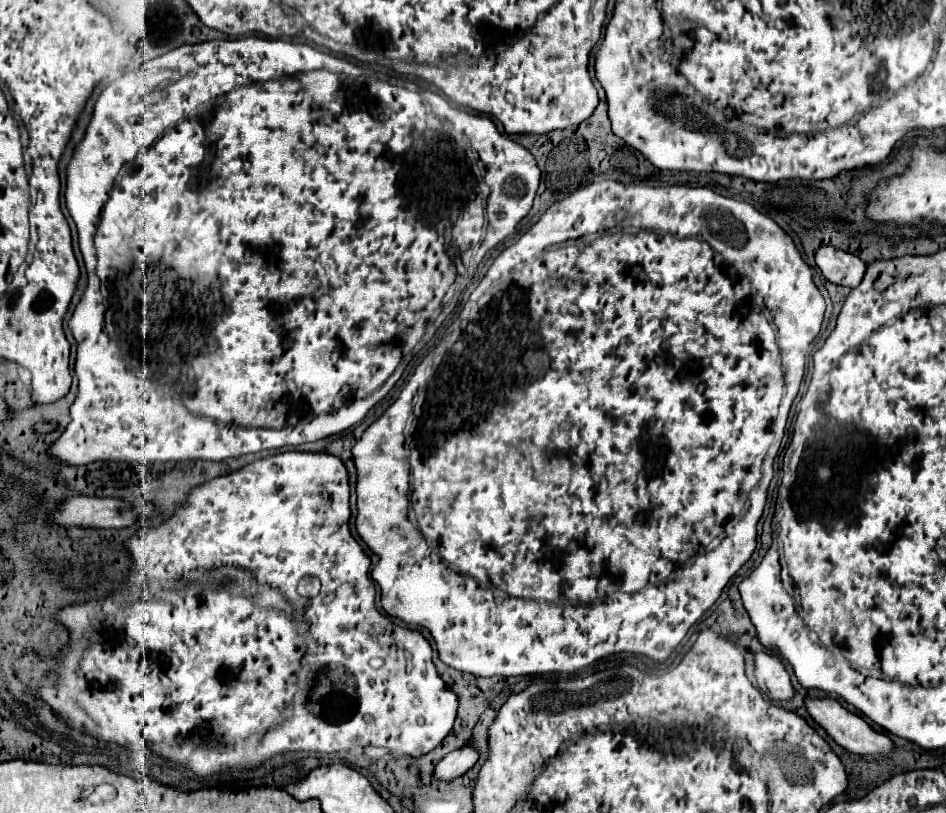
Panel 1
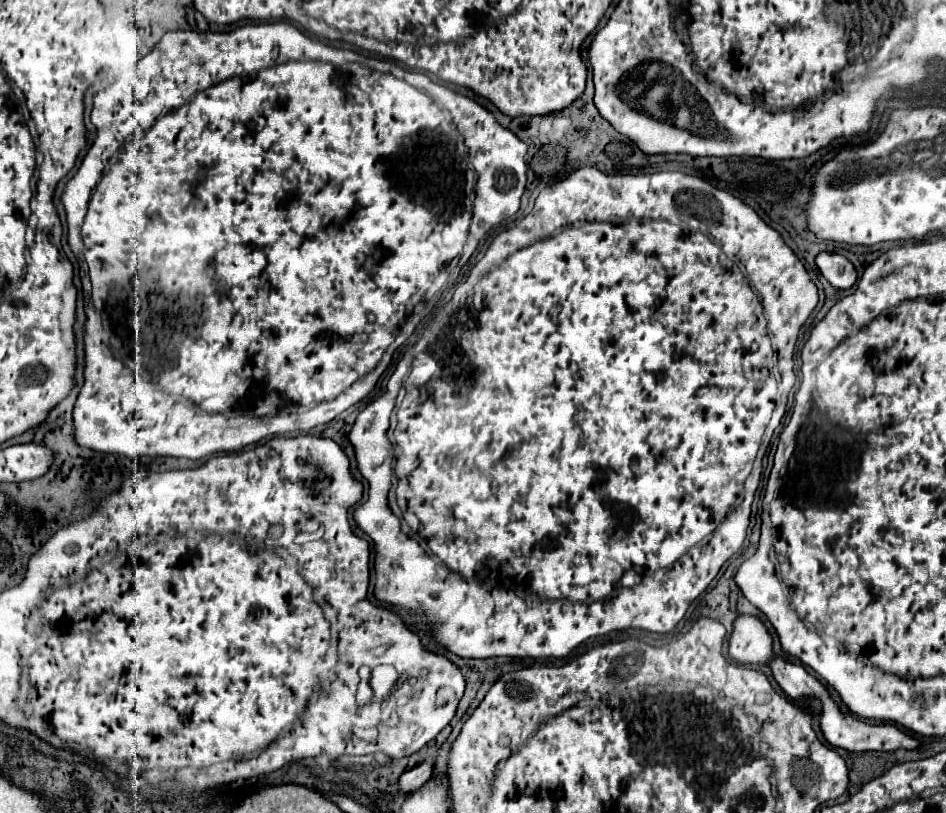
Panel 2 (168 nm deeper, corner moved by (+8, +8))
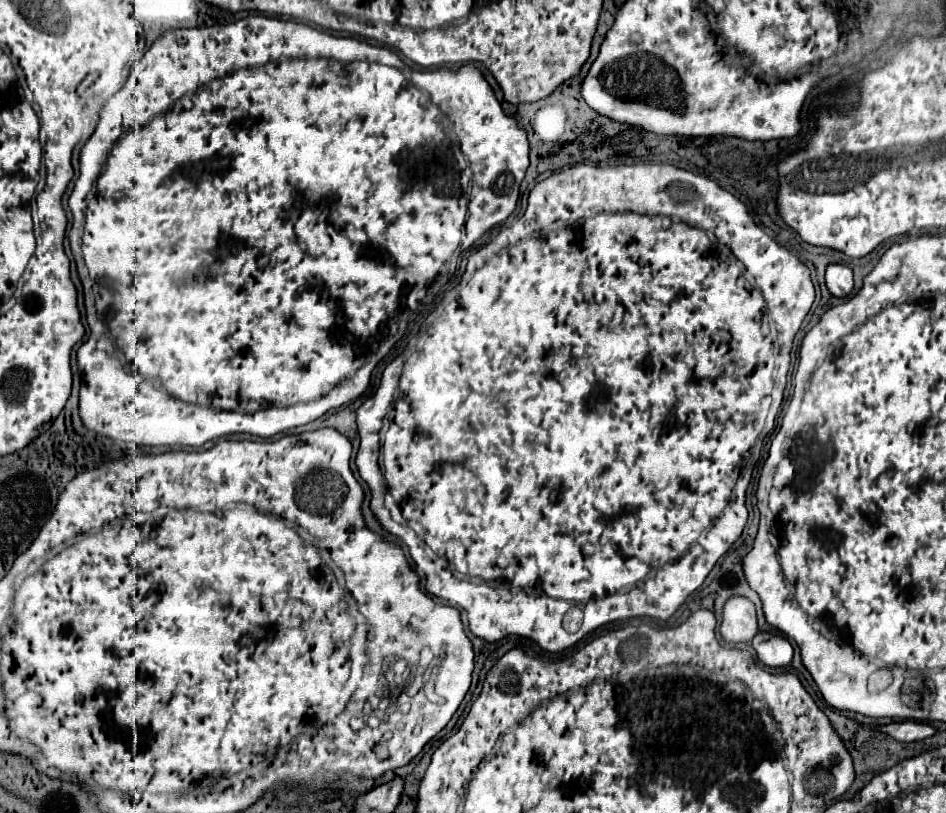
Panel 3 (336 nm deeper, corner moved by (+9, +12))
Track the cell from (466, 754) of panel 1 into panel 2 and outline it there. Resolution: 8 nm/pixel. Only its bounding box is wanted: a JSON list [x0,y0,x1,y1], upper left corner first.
[398,762,432,794]

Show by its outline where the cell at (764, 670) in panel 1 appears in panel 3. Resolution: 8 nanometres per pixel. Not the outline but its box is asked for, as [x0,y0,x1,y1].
[719,596,759,644]

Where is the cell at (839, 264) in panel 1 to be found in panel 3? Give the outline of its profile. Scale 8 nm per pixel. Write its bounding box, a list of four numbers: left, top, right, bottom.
[825,264,853,296]

